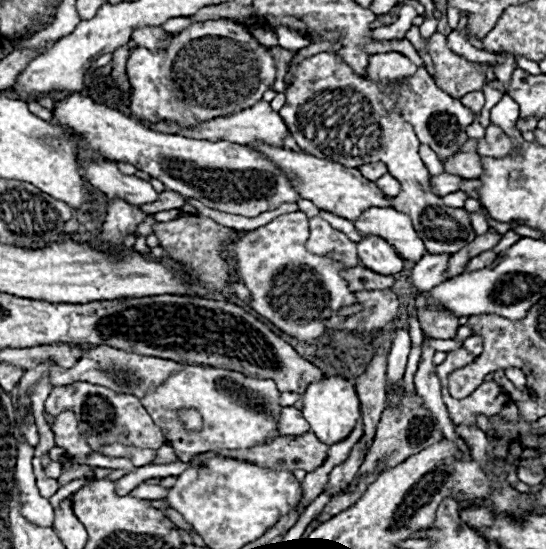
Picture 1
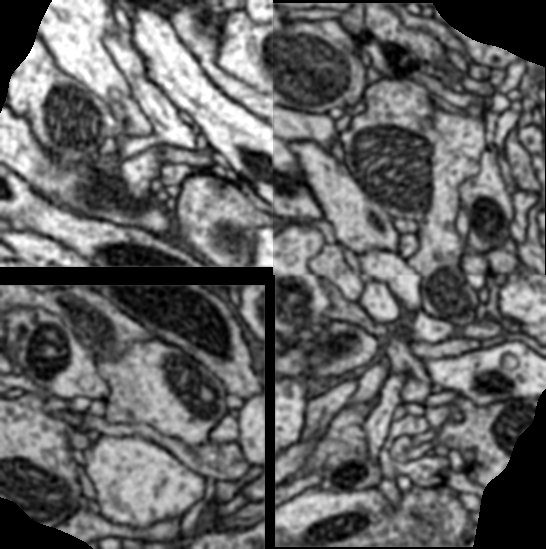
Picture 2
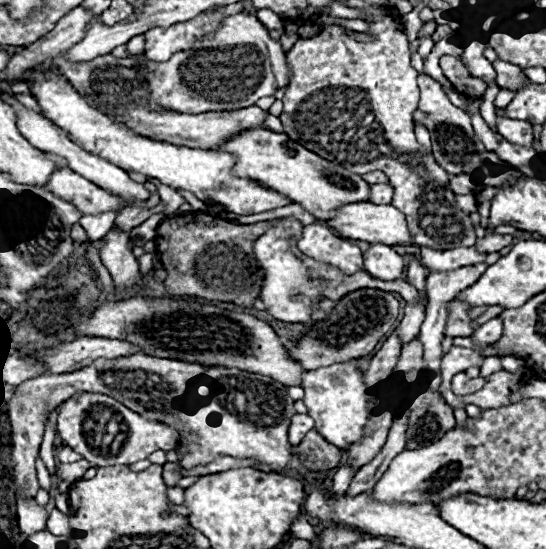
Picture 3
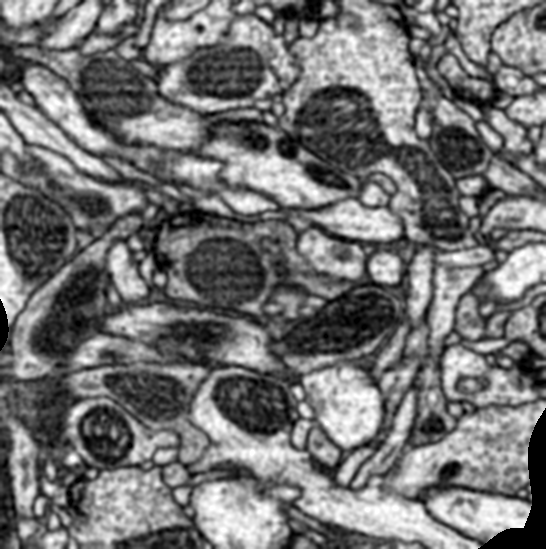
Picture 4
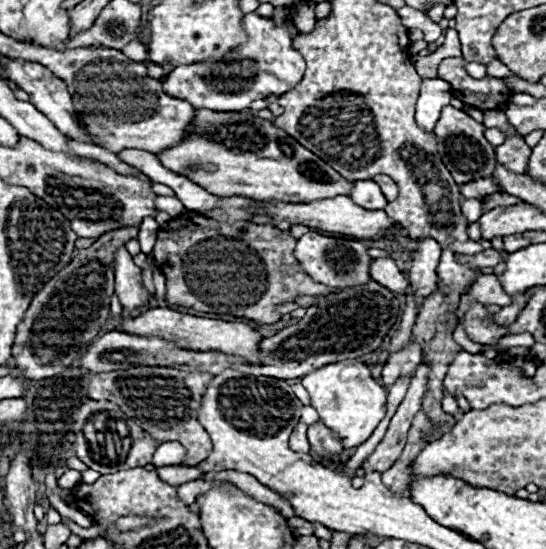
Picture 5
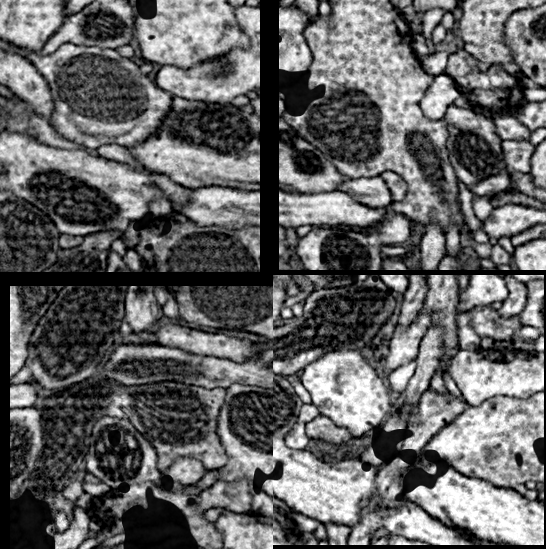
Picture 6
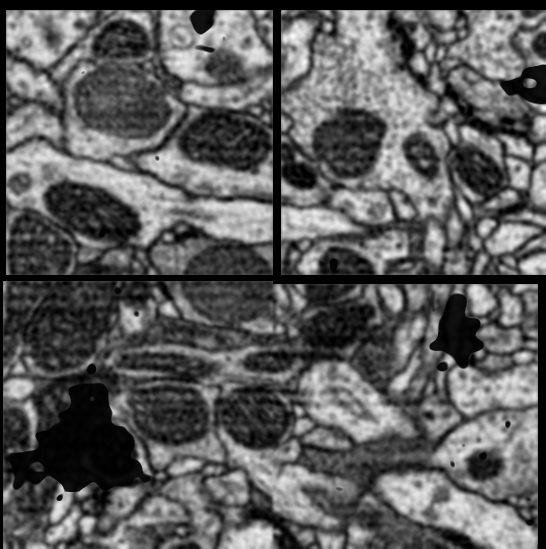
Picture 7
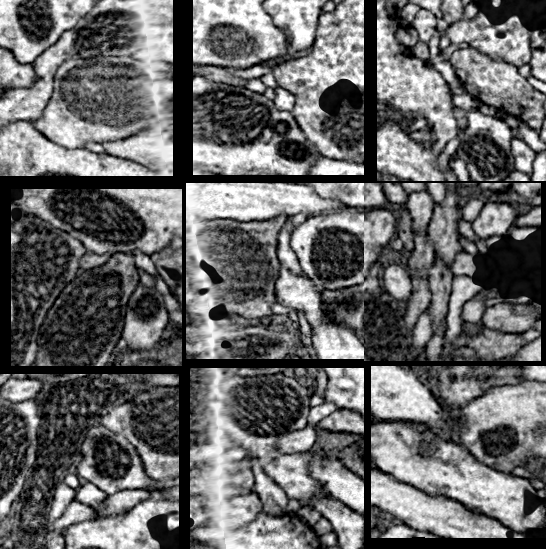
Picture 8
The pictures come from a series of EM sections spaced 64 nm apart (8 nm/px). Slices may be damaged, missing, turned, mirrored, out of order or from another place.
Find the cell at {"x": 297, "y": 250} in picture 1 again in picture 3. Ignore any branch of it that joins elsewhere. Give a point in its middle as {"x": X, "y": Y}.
{"x": 287, "y": 290}

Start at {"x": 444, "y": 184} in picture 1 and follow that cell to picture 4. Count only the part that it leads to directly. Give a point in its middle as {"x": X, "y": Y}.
{"x": 476, "y": 187}

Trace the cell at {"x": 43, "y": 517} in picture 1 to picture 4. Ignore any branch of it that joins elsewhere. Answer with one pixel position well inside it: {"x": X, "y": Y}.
{"x": 26, "y": 528}

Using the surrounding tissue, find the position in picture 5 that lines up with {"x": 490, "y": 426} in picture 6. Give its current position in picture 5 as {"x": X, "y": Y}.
{"x": 492, "y": 430}

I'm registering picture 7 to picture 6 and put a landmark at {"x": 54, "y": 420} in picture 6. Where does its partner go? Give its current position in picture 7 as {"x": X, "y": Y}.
{"x": 47, "y": 415}

